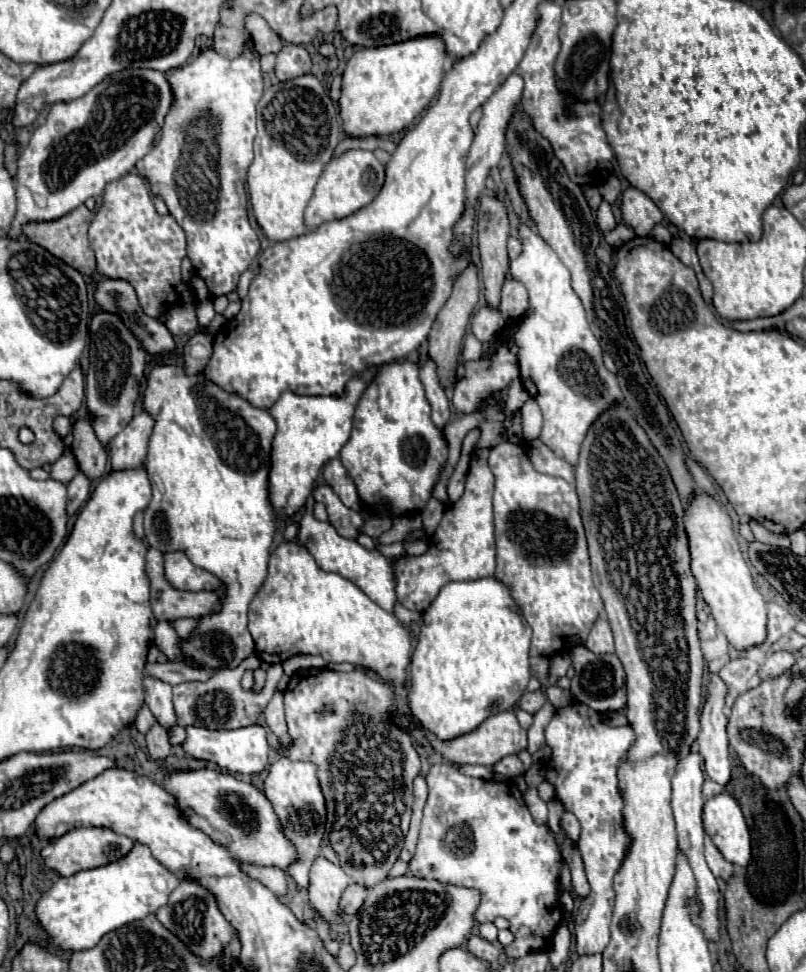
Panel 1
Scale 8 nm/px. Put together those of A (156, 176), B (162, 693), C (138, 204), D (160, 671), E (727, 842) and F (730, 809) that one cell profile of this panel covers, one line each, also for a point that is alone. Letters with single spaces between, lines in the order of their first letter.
A
B
C
D
E F

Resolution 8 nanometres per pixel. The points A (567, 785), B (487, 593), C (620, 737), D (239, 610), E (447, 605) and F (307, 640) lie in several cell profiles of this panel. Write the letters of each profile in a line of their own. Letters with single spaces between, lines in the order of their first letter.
A C
B E
D
F

